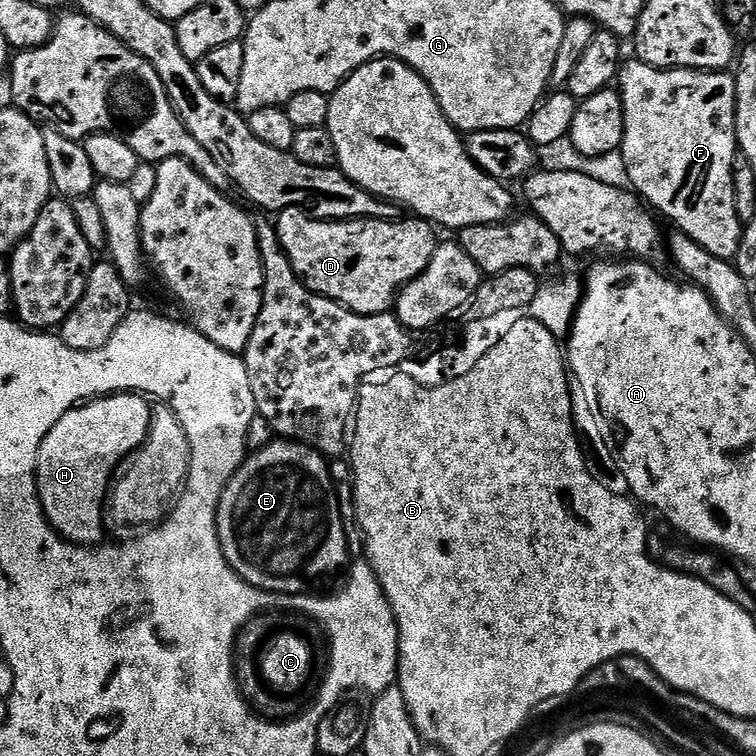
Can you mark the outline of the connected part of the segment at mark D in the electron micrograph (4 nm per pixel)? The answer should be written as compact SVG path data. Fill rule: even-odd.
M288 207L275 217L274 223L282 242L282 250L294 274L308 289L360 316L377 316L395 305L396 293L411 280L418 278L422 270L430 266L430 258L434 258L436 253L437 229L426 220L407 219L400 218L395 222L376 219L316 220L299 207Z

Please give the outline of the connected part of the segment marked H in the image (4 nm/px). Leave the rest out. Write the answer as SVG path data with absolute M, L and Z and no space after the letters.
M112 393L110 396L101 397L98 403L96 405L91 405L90 408L72 408L54 424L54 428L50 430L46 438L43 439L42 446L39 447L36 488L39 490L40 504L43 506L43 512L46 514L47 520L50 521L52 528L55 529L64 540L68 540L72 544L79 544L80 547L93 547L99 545L103 541L101 540L104 536L102 520L104 516L106 518L106 505L110 494L112 475L121 461L144 444L144 440L149 434L149 426L151 424L151 403L139 393Z

